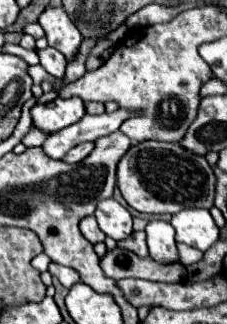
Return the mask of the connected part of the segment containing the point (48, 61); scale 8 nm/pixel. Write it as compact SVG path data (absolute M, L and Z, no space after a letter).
M46 47L46 49L38 49L38 55L40 55L40 65L54 77L64 77L64 71L66 71L66 57L56 51L54 47Z

